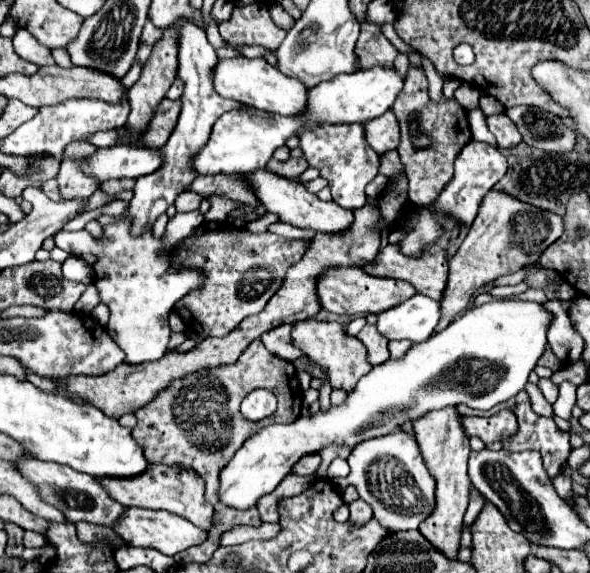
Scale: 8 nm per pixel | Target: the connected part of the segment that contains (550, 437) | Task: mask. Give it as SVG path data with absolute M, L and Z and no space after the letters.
M519 392L517 396L513 396L511 400L498 404L488 411L480 411L469 408L464 404L457 406L457 411L461 416L481 416L489 417L496 414L502 409L509 409L519 420L519 430L517 430L517 436L511 436L511 438L505 438L501 442L495 442L495 444L489 444L487 448L491 450L509 450L509 452L519 452L519 450L537 450L541 456L543 456L543 466L547 470L549 476L557 476L559 474L559 468L561 464L567 460L569 452L571 452L571 444L569 444L569 432L563 432L557 428L557 424L553 422L553 418L545 418L545 416L539 416L531 410L531 404L529 404L529 396L527 392Z

